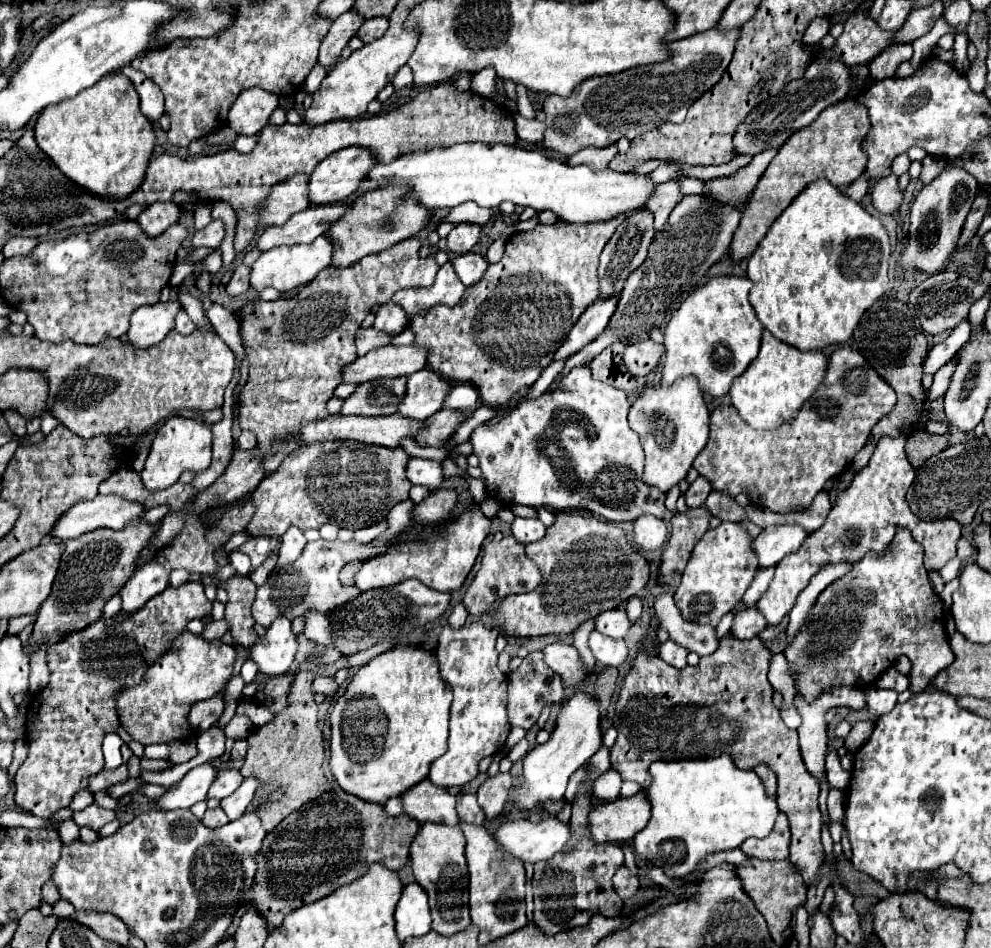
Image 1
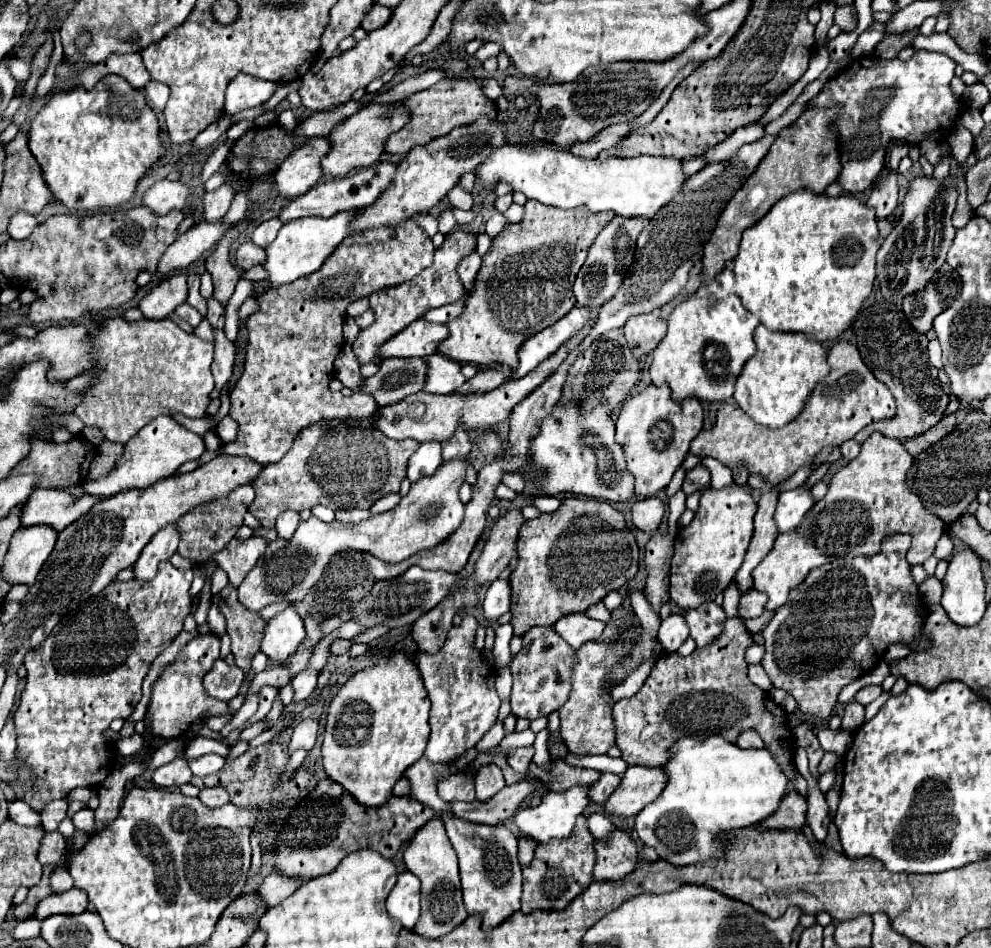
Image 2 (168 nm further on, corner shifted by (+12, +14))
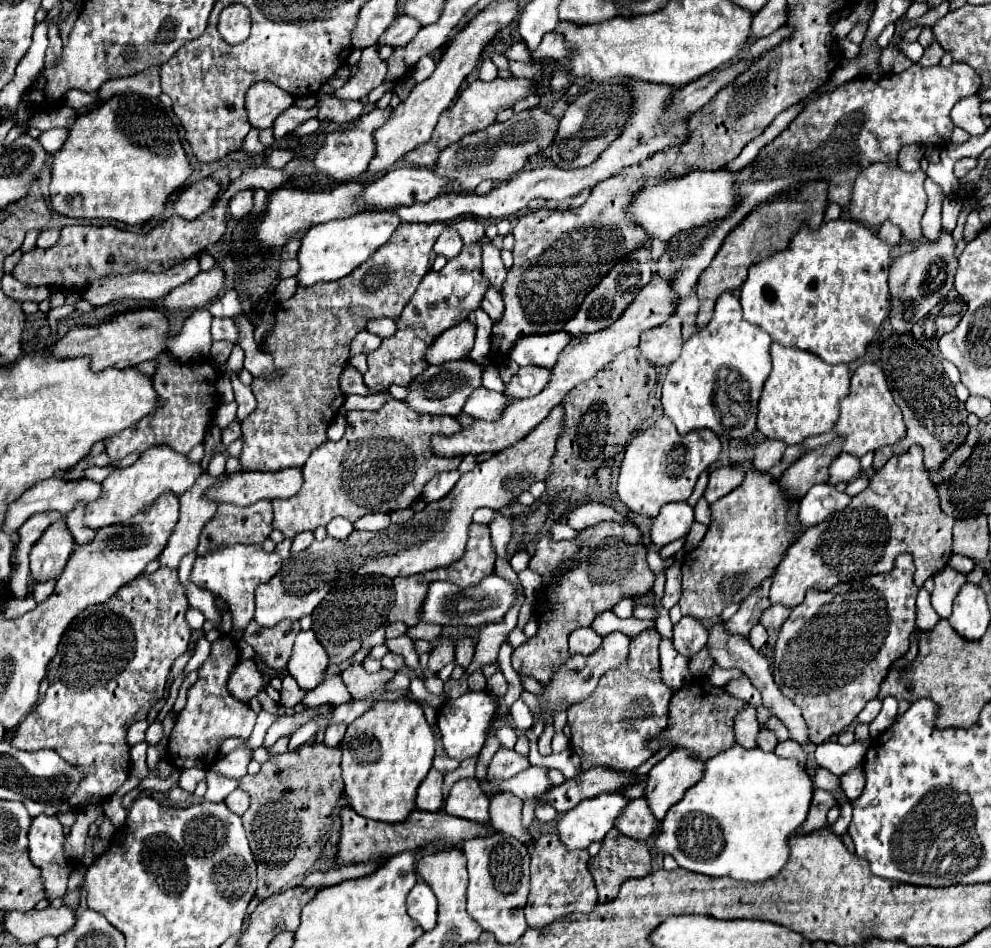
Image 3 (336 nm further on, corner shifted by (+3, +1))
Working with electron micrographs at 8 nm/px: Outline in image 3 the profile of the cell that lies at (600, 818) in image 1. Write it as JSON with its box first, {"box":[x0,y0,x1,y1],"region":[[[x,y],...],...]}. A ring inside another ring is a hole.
{"box":[645,748,705,820],"region":[[[675,748],[665,760],[651,768],[645,798],[657,820],[663,820],[667,810],[703,778],[703,770],[705,760],[695,758],[695,754],[685,748]]]}

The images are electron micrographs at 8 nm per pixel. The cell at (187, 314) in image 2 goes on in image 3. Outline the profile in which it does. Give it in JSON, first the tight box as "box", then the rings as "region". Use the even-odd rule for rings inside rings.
{"box":[211,318,239,344],"region":[[[223,318],[223,320],[213,320],[213,326],[211,326],[211,334],[213,334],[213,340],[229,340],[233,344],[239,342],[239,328],[235,326],[235,322],[231,318]]]}

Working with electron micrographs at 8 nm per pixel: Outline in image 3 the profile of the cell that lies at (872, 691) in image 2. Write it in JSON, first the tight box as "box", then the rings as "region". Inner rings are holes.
{"box":[857,698,881,724],"region":[[[875,698],[875,700],[871,700],[871,702],[867,702],[867,706],[859,712],[857,722],[859,722],[859,724],[871,724],[871,722],[877,718],[879,710],[881,710],[881,702],[879,702],[877,698]]]}

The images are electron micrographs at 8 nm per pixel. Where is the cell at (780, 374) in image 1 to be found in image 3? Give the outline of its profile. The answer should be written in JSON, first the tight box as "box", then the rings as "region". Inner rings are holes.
{"box":[757,344,851,444],"region":[[[781,344],[771,346],[773,370],[765,382],[757,428],[765,438],[781,440],[785,444],[799,444],[805,438],[829,432],[839,420],[839,402],[849,394],[851,372],[847,364],[831,366],[805,350],[787,348]]]}

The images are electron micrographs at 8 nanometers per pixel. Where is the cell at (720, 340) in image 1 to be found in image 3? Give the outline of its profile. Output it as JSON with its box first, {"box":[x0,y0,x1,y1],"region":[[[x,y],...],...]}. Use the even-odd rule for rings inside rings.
{"box":[661,292,773,444],"region":[[[731,292],[721,294],[711,322],[699,332],[695,332],[683,344],[681,356],[671,364],[663,382],[663,396],[661,396],[663,410],[665,410],[665,416],[669,416],[671,422],[677,426],[679,434],[689,434],[693,430],[709,428],[717,436],[739,440],[745,444],[751,442],[757,430],[759,396],[765,380],[771,374],[771,354],[769,354],[771,342],[773,340],[769,340],[769,336],[763,330],[759,330],[759,326],[751,326],[749,322],[743,320],[741,304]]]}

